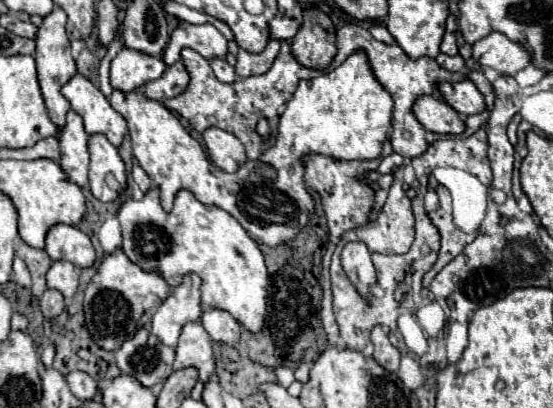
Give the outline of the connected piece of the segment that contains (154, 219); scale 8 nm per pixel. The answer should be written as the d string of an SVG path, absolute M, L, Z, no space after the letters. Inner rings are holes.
M153 186L141 200L129 198L117 212L117 220L121 224L123 232L123 252L127 258L135 264L139 264L143 270L155 270L155 266L161 270L163 278L169 286L179 284L183 274L195 272L201 278L201 298L203 306L207 308L221 308L227 310L237 318L241 326L245 326L251 332L259 332L263 328L263 320L267 316L267 282L269 274L263 262L263 254L257 246L257 242L247 234L247 230L225 210L217 206L207 206L199 202L189 190L179 190L173 202L173 208L169 212L163 210L159 200L159 188Z

